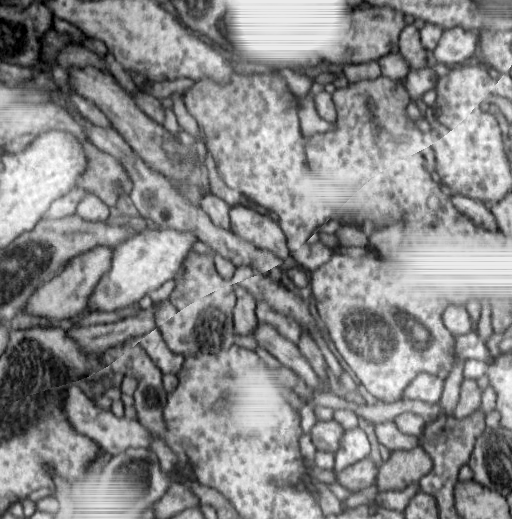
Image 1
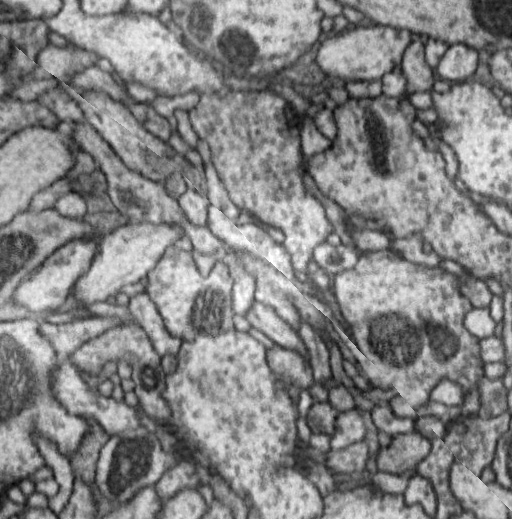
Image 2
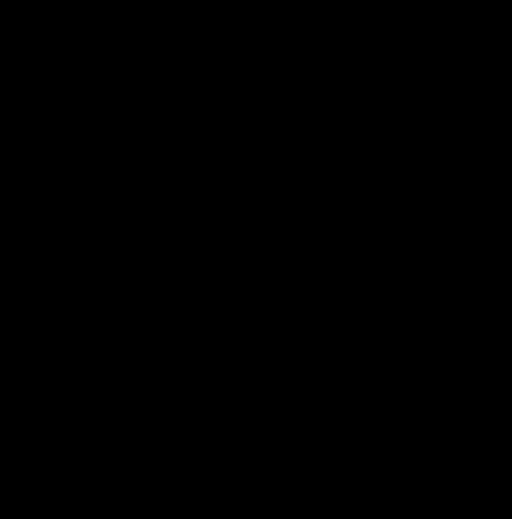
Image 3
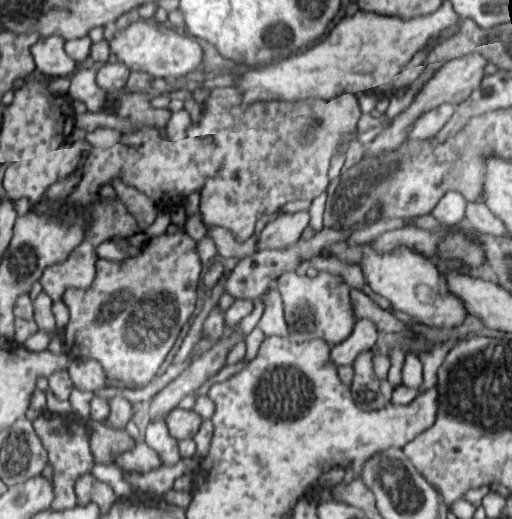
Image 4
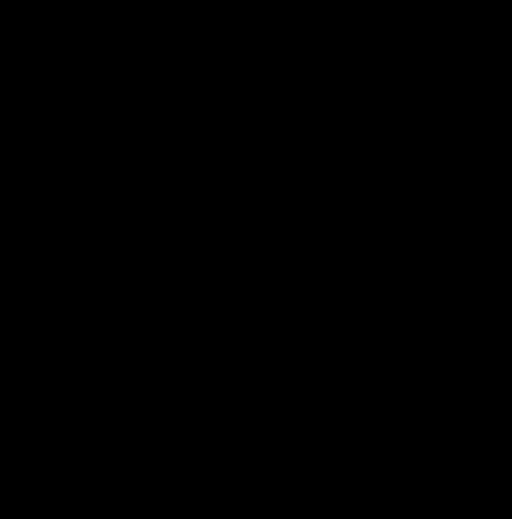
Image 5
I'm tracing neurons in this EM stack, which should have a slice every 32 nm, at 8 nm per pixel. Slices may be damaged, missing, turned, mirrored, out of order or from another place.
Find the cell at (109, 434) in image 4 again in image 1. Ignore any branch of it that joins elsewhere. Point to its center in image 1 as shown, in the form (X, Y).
(402, 469)

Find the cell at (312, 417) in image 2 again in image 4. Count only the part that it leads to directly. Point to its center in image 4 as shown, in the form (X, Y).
(183, 424)

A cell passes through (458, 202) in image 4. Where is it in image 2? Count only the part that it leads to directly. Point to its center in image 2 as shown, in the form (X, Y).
(72, 206)

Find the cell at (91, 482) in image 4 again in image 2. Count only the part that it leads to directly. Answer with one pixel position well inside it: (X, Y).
(419, 492)

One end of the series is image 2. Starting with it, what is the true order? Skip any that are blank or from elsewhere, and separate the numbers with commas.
2, 1, 4

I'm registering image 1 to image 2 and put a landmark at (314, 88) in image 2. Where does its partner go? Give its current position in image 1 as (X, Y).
(311, 70)

